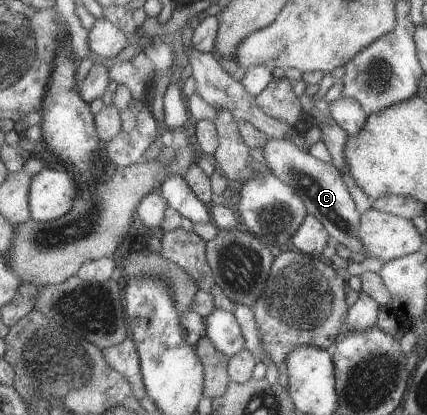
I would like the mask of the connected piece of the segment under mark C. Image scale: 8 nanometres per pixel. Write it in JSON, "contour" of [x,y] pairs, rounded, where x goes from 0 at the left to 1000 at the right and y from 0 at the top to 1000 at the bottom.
{"contour":[[[628,333],[625,345],[611,354],[621,400],[653,436],[691,455],[705,475],[717,516],[759,545],[761,559],[785,588],[799,588],[822,610],[822,619],[843,622],[859,617],[845,576],[841,576],[841,513],[831,506],[829,489],[803,441],[794,412],[778,398],[738,383],[721,366],[686,349],[681,340]]]}

